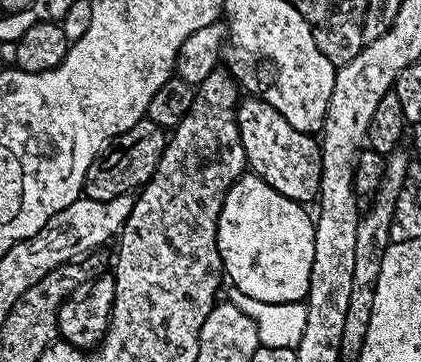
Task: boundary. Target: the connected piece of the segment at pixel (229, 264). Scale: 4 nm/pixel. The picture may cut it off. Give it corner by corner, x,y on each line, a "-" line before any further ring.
251,171
245,172
228,189
222,203
216,242
224,264
223,276
232,280
232,285
240,292
238,294
241,298
268,304
294,304
307,298
310,271
314,267
316,226
313,214
308,214
304,209
307,208
301,202
292,201
286,195
274,191
274,187
270,187

